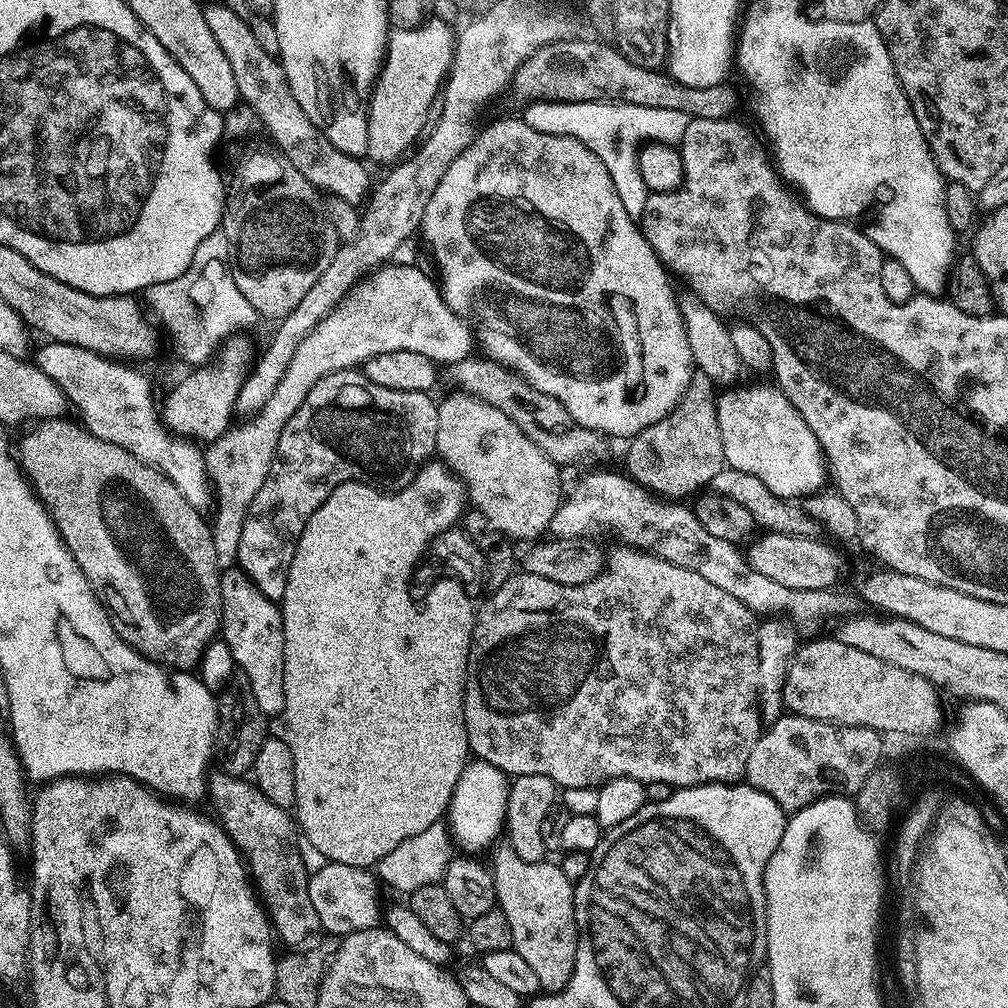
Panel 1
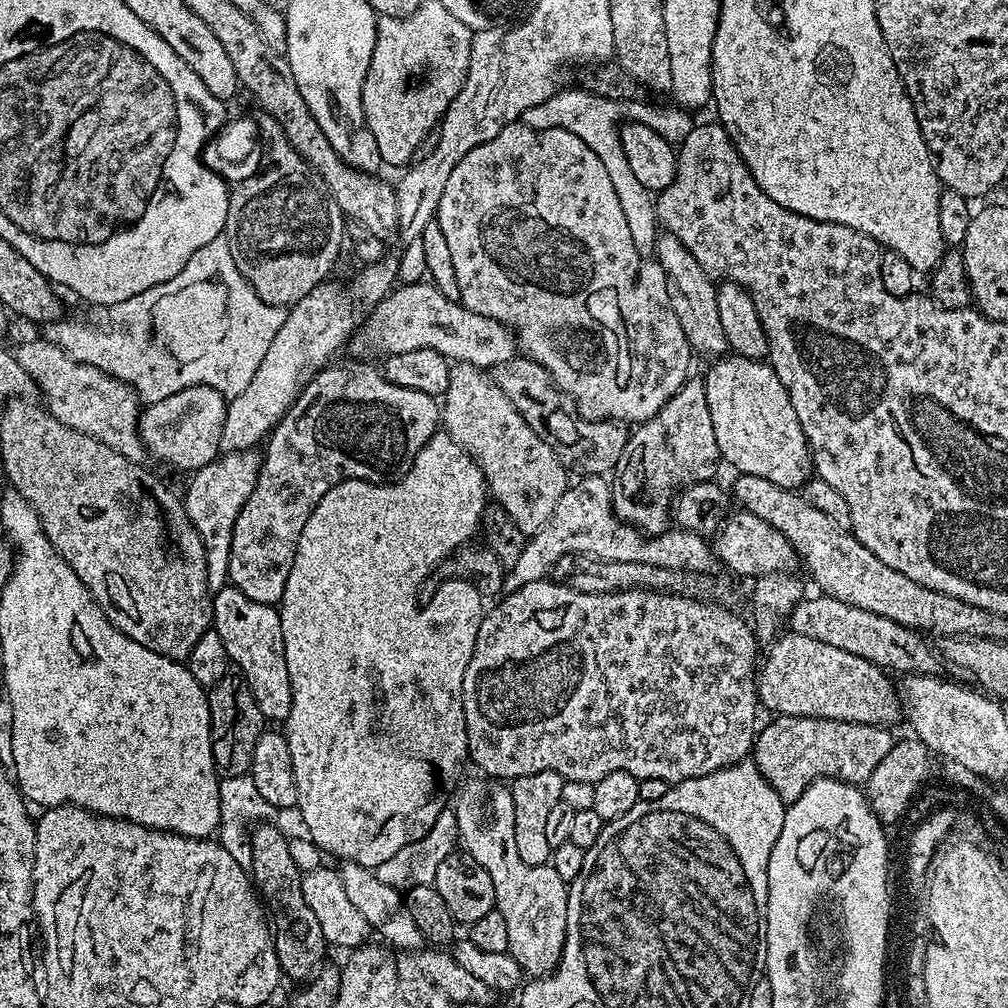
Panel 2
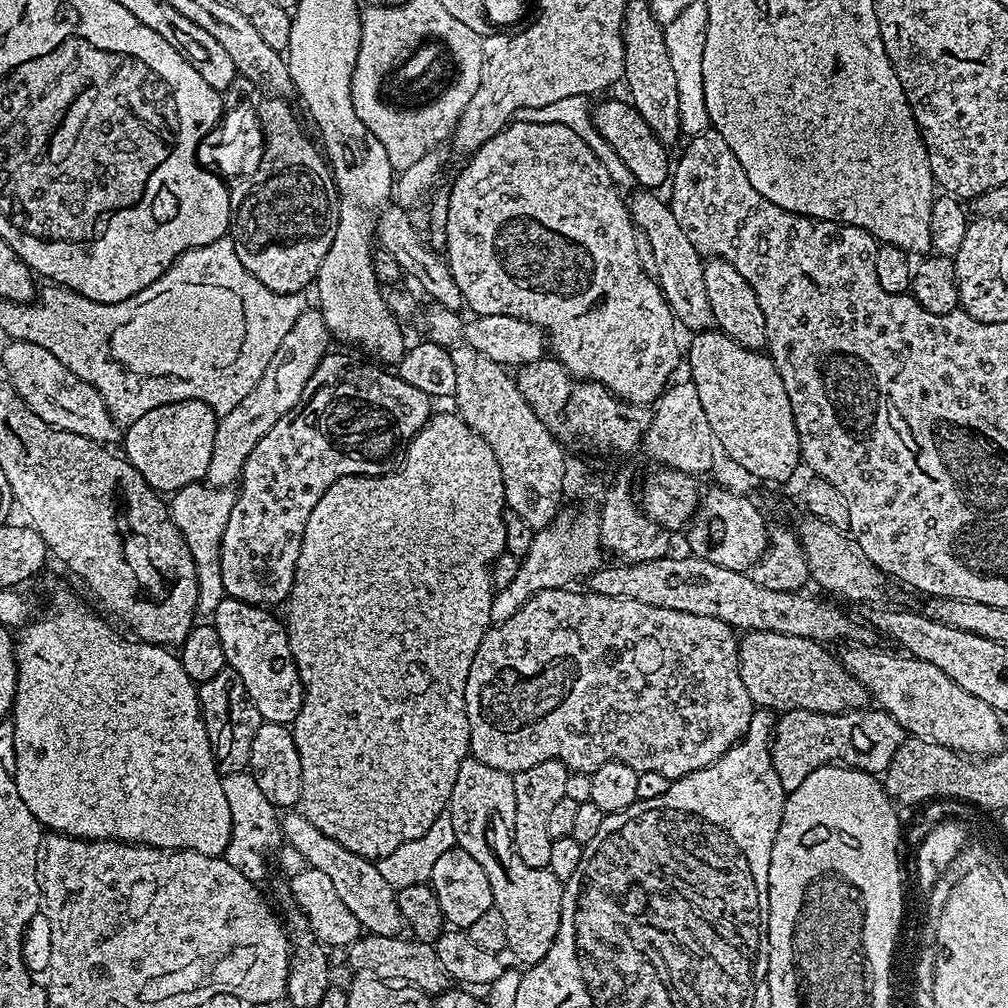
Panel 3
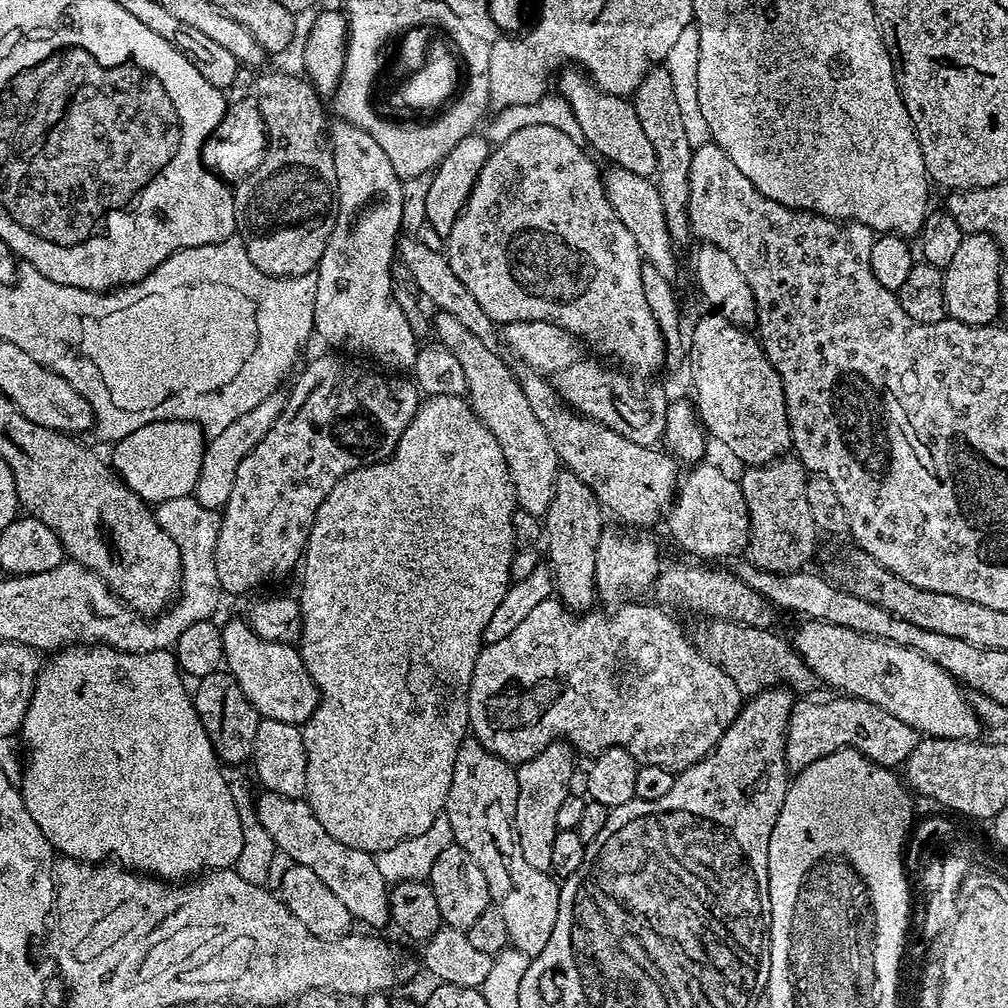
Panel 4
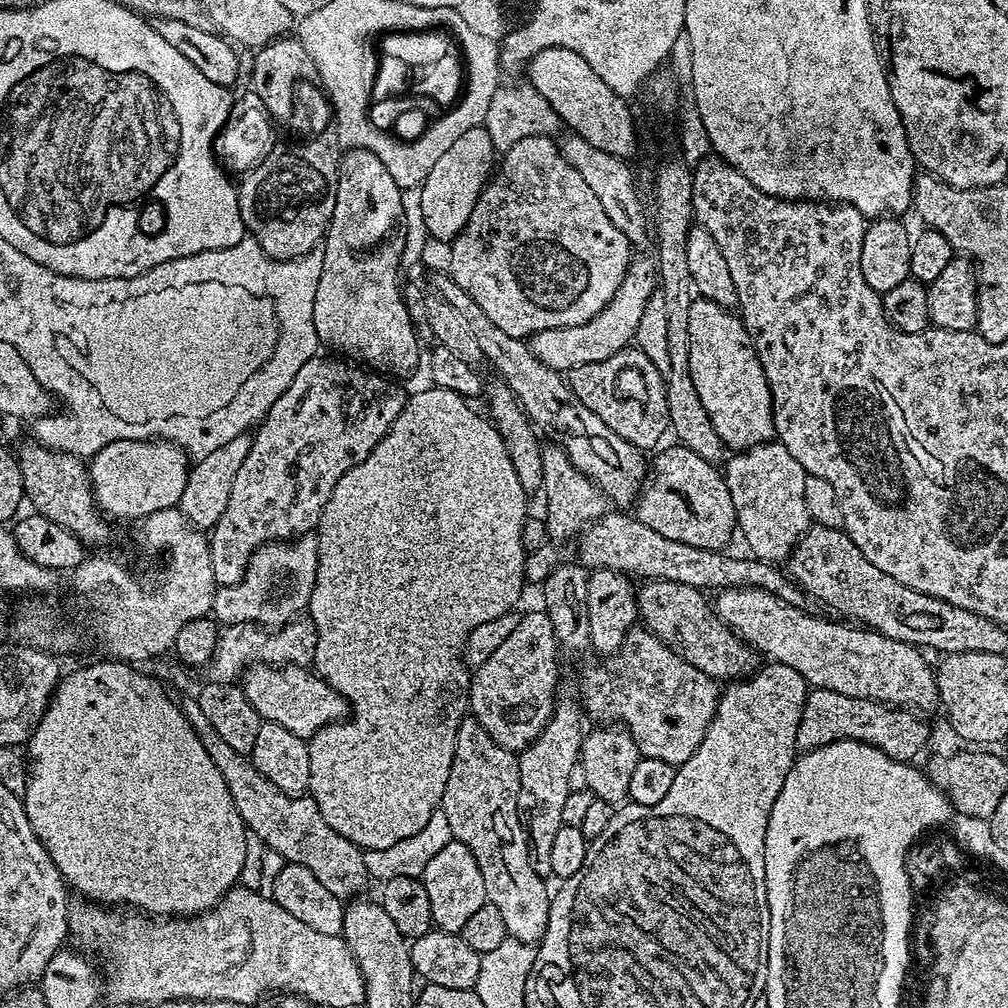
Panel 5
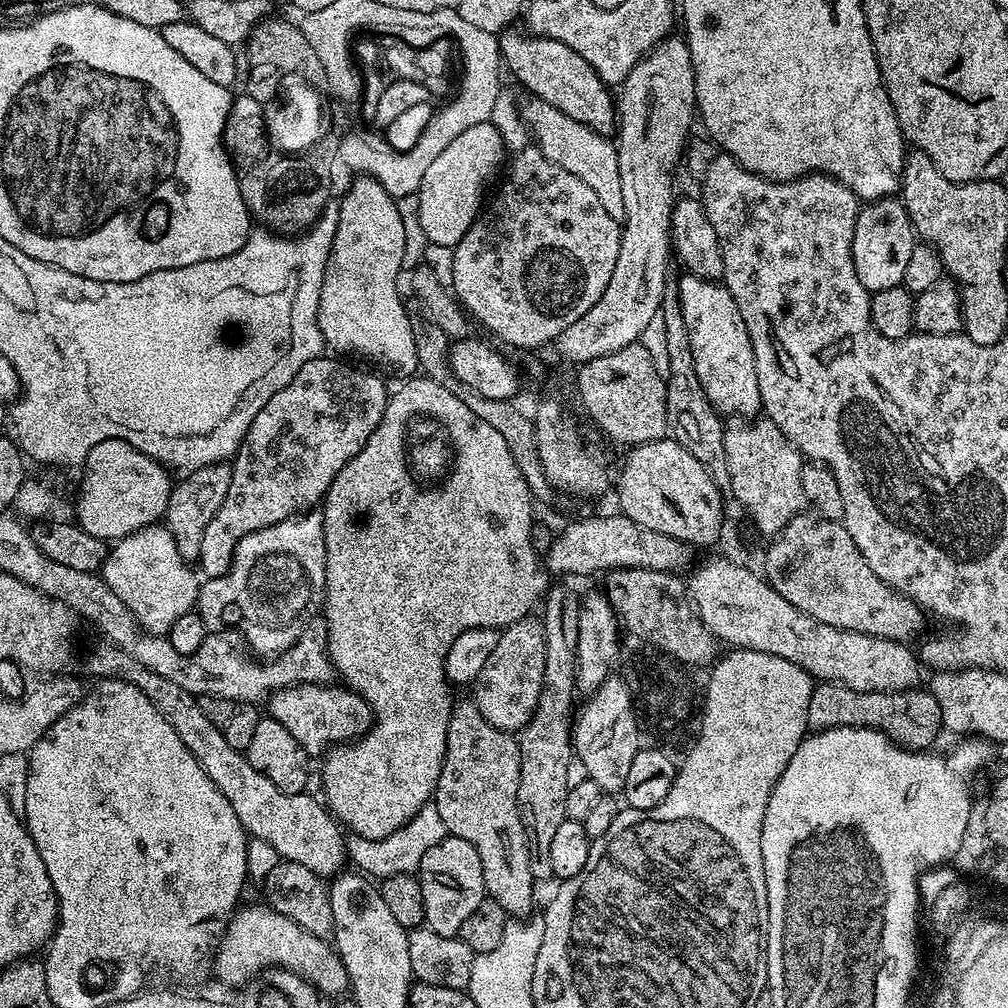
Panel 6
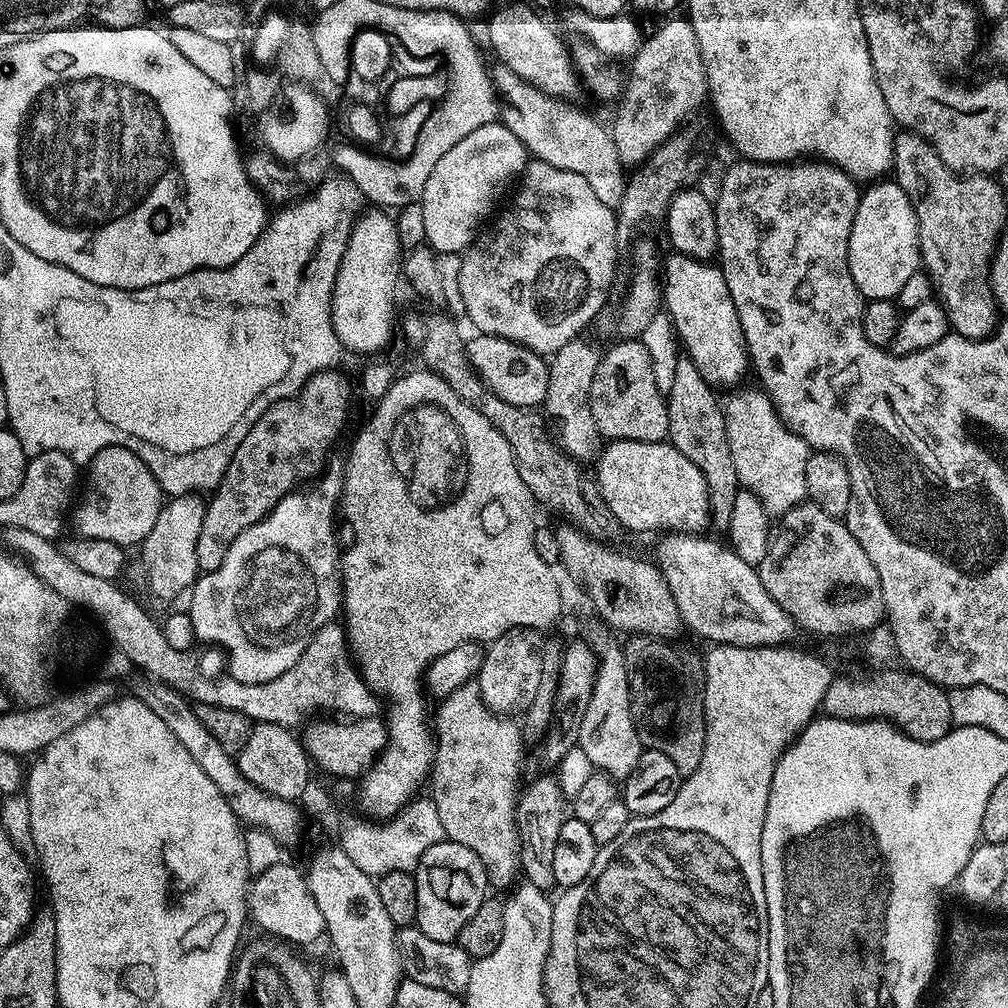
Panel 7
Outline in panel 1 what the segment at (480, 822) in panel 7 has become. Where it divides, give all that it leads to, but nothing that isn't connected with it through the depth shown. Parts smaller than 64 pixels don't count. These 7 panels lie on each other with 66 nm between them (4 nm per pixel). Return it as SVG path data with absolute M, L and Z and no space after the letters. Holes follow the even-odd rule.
M500 842L491 849L490 867L494 878L494 890L496 891L496 903L506 914L510 922L510 938L512 939L512 951L522 954L522 959L534 970L538 977L541 989L545 993L561 992L568 984L574 968L576 957L576 915L574 914L574 894L576 893L574 881L562 874L559 863L548 864L547 859L538 862L522 862L518 854L507 842Z

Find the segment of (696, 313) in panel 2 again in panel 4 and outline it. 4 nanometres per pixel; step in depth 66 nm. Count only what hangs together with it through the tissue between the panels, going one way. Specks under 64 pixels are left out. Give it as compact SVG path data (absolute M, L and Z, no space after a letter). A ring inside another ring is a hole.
M615 166L609 167L603 173L604 189L608 194L608 201L614 206L614 212L626 230L634 234L634 242L638 242L640 255L645 261L654 264L655 269L662 274L662 278L675 281L677 245L673 244L668 227L666 214L662 210L662 198L655 183L647 176L630 174L630 170L622 170Z

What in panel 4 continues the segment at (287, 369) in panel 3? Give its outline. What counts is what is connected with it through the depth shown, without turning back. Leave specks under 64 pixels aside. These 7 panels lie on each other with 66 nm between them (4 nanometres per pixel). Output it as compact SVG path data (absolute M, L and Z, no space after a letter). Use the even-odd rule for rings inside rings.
M283 391L273 392L265 400L258 402L258 406L254 406L252 410L242 414L242 418L230 422L230 426L226 426L226 430L222 430L222 434L211 437L207 441L202 470L198 474L194 493L196 501L202 506L217 510L223 509L224 503L230 498L230 490L234 490L234 477L238 474L238 466L242 463L242 458L246 458L246 454L250 454L250 450L254 450L258 446L258 442L262 442L262 438L266 438L266 430L270 430L270 426L274 426L274 422L278 418L278 414L282 414L285 399Z

